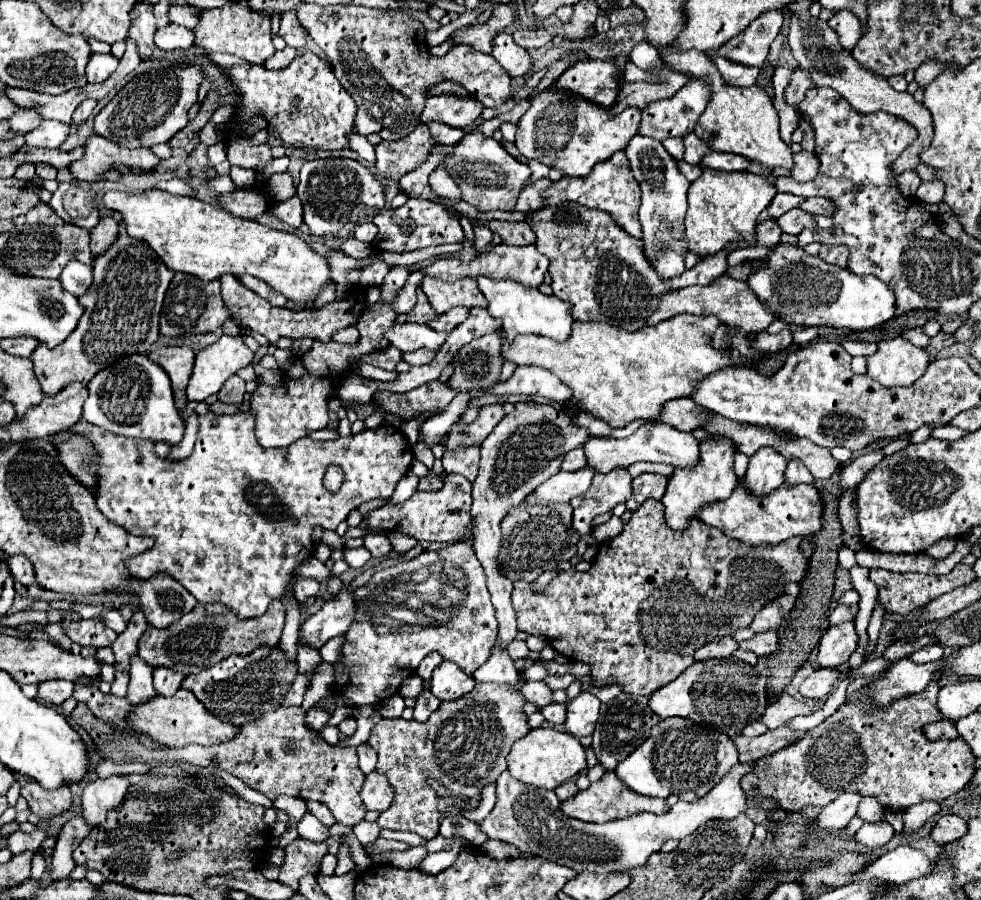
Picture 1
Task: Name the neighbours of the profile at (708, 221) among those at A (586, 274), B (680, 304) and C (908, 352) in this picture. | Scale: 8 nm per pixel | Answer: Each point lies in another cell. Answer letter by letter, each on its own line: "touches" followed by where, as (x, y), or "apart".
A: touches (715, 253)
B: apart
C: apart

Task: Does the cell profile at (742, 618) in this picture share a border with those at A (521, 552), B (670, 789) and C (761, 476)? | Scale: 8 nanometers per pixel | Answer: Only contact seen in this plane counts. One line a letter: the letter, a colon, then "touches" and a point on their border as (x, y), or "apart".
A: touches (523, 579)
B: apart
C: apart

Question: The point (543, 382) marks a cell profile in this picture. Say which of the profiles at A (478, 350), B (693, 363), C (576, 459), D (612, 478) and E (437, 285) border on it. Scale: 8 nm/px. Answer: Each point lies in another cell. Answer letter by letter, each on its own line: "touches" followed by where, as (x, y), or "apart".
A: touches (490, 386)
B: touches (552, 373)
C: apart
D: apart
E: apart

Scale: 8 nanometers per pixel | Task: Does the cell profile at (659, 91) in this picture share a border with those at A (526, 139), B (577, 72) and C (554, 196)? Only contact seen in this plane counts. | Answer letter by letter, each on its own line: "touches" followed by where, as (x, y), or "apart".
A: touches (622, 111)
B: touches (616, 97)
C: apart

